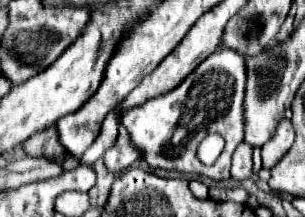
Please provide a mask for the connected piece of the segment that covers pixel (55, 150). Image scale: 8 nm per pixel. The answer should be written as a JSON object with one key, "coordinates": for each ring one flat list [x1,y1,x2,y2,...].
{"coordinates":[[53,125,53,127,47,127,45,131,41,131,41,133,33,135,33,137,29,137,21,147,23,147,23,151,25,151,27,155,55,159,55,163,61,163,61,167,63,167,65,171,71,171,73,167,79,165,77,161,71,161,71,159,67,157,67,151,59,145,55,125]]}

